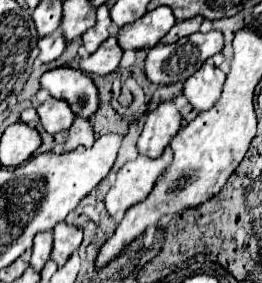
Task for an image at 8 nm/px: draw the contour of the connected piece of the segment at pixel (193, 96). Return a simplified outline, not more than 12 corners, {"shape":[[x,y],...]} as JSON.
{"shape":[[204,62],[184,82],[196,110],[210,110],[220,98],[226,74]]}

